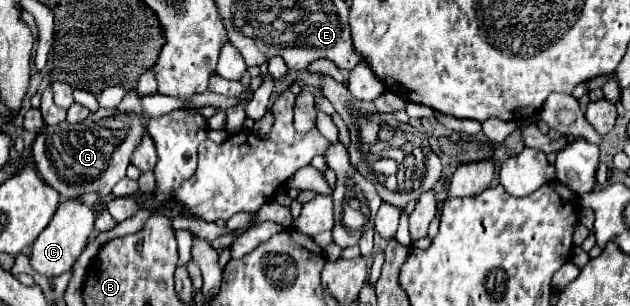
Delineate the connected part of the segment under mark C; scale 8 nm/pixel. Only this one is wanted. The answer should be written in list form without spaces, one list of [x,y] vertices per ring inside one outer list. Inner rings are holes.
[[[79,199],[61,201],[51,223],[43,229],[43,233],[31,245],[33,269],[45,277],[55,277],[65,271],[71,271],[71,265],[83,253],[89,237],[93,235],[93,223],[95,223],[95,211],[91,207],[83,205]]]

